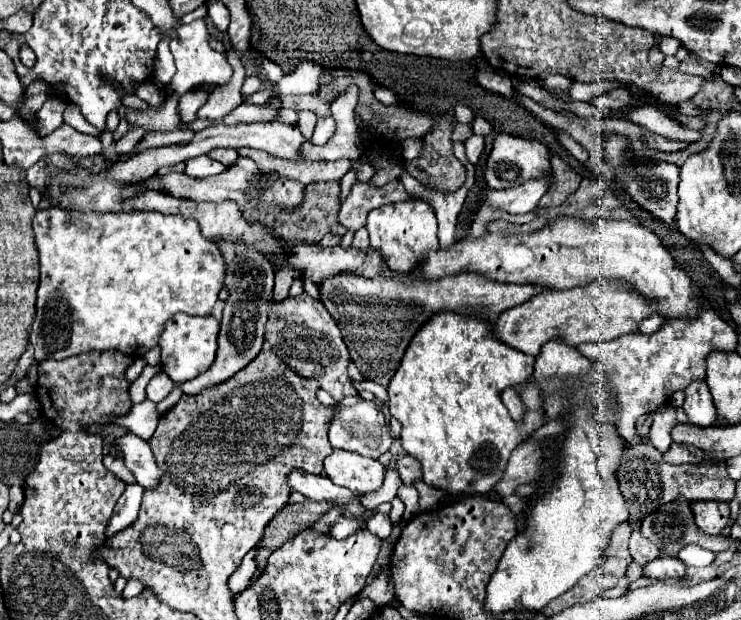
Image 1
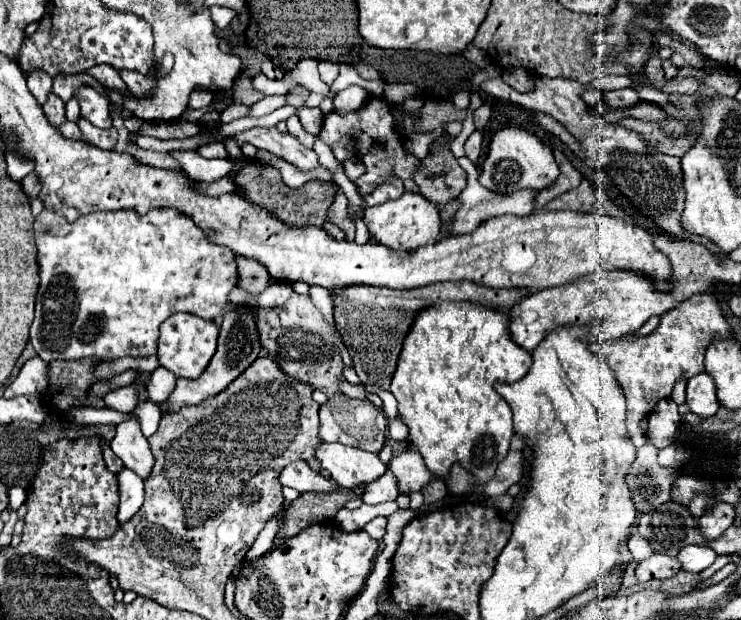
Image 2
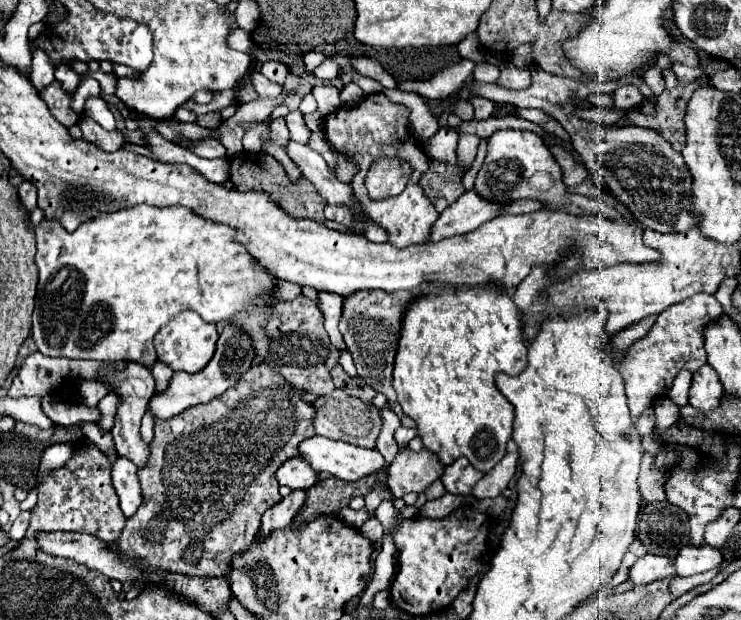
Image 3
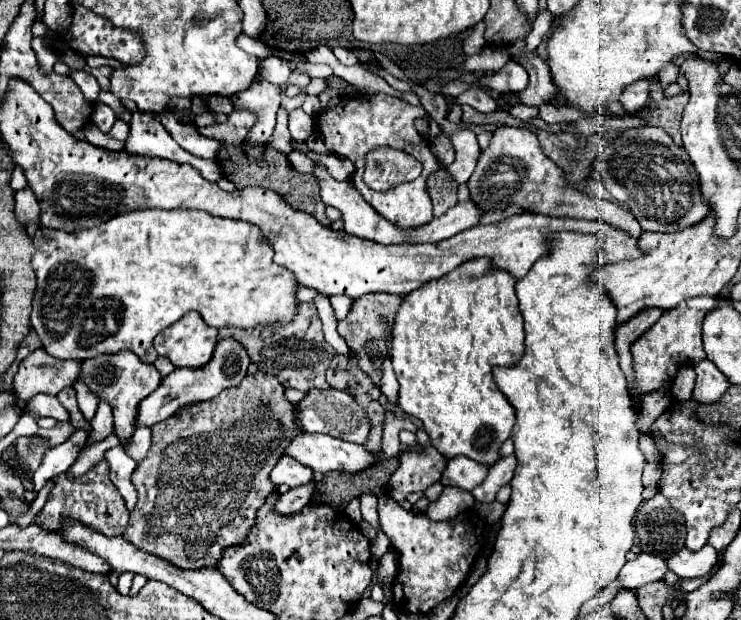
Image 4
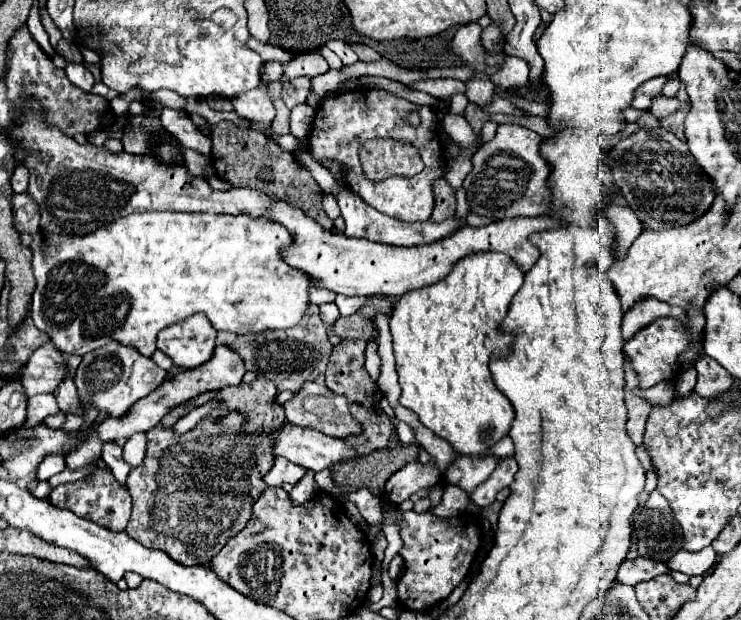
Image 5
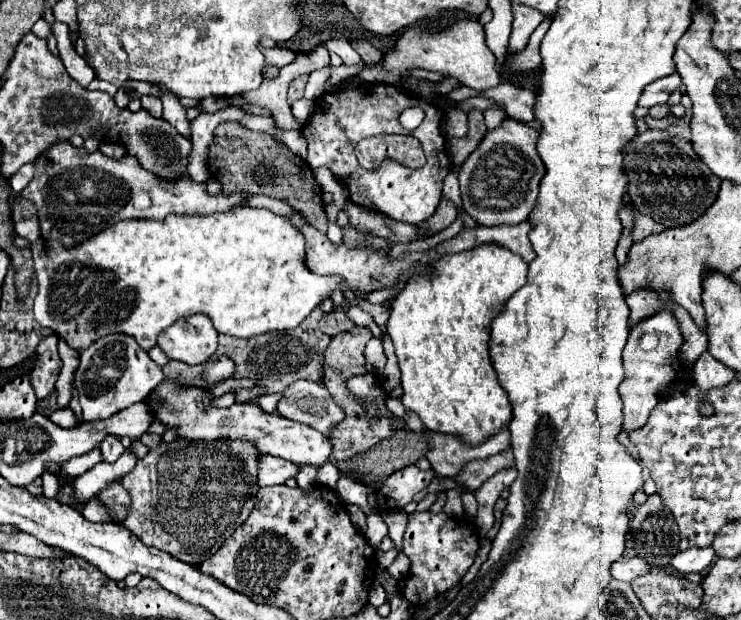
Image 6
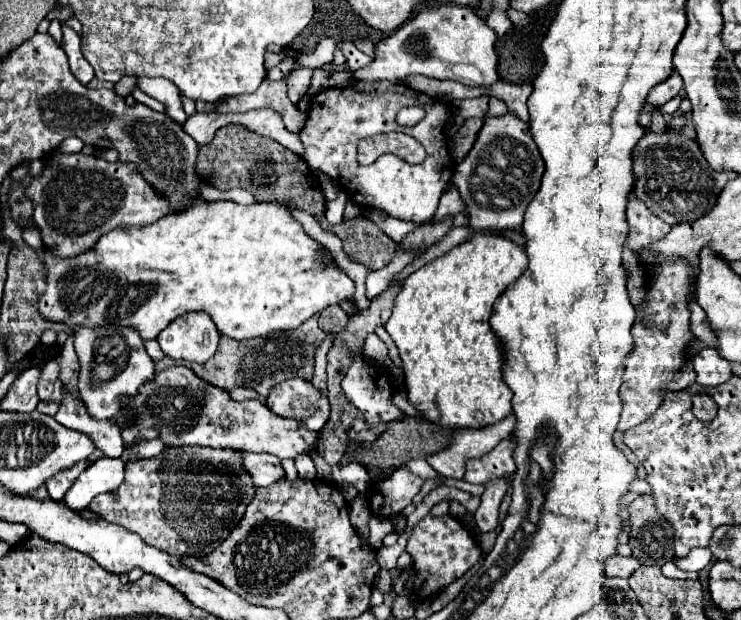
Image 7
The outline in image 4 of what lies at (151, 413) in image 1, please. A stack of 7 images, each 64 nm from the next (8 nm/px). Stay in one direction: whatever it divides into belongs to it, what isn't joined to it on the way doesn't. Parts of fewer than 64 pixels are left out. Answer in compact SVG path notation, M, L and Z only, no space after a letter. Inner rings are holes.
M140 426L140 428L136 430L136 434L134 434L132 442L126 446L126 452L128 452L136 462L140 462L140 460L146 456L148 448L150 448L150 438L152 438L150 428Z

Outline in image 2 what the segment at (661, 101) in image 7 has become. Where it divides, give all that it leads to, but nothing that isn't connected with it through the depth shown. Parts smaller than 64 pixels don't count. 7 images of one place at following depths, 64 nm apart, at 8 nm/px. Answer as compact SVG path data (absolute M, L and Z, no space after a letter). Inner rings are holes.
M622 88L622 90L602 92L602 100L610 108L630 108L630 106L638 104L638 94L634 88Z

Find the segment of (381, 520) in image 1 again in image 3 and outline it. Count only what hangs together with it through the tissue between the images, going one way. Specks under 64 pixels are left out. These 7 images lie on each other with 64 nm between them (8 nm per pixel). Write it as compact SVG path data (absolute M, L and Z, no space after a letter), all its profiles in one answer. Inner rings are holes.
M370 518L370 520L360 528L360 532L362 532L366 538L370 538L372 542L378 542L378 540L382 538L382 534L384 534L384 528L382 528L380 520Z

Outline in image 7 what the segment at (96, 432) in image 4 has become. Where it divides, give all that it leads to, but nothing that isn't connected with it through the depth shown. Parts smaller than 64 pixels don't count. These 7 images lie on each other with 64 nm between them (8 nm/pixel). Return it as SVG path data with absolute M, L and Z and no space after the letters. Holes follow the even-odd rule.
M86 458L86 460L76 462L72 468L66 468L66 470L62 470L62 472L50 476L50 478L46 480L46 488L49 494L52 495L52 498L62 498L63 500L66 492L70 490L70 486L74 484L74 480L78 478L78 474L84 472L84 468L88 468L88 466L90 466L90 460Z

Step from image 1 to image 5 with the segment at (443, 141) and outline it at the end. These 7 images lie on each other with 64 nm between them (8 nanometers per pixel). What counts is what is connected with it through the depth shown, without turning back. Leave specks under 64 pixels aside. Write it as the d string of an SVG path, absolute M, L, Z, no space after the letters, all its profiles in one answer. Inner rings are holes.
M444 178L434 182L434 214L432 214L434 222L444 222L448 216L456 212L454 192L456 190Z

